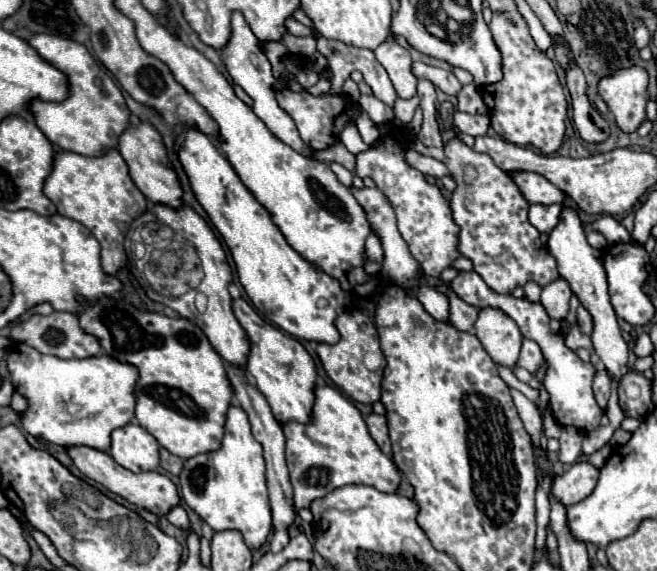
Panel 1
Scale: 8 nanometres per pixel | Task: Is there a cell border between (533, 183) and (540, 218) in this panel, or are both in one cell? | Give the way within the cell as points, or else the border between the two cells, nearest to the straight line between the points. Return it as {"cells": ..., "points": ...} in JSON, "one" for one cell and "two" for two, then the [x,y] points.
{"cells":"two","points":[[530,204],[551,205],[565,203]]}

